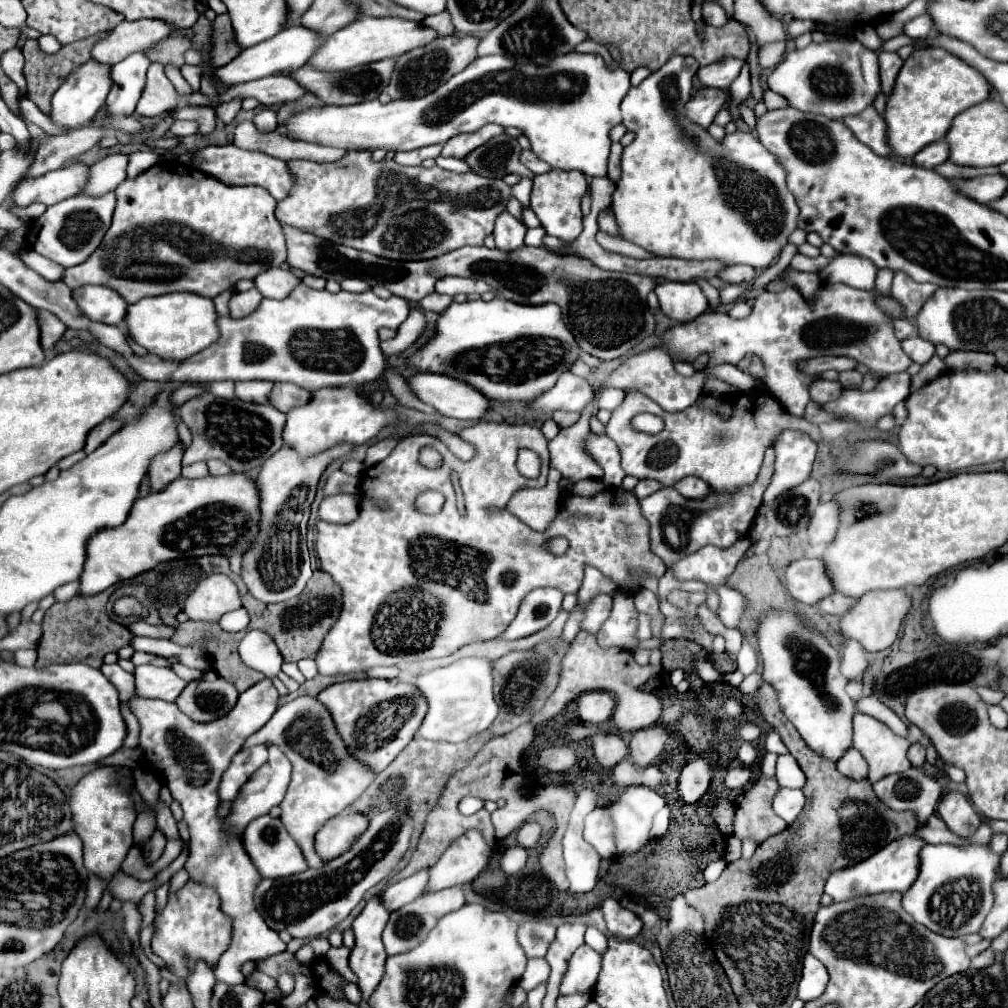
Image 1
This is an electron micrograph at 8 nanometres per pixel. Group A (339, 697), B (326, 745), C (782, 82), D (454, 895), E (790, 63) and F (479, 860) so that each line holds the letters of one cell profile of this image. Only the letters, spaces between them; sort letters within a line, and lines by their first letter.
A
B
C E
D
F

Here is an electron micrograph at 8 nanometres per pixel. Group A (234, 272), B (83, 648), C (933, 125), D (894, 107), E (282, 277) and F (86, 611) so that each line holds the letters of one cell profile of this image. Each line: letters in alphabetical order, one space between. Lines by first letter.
A
B F
C D
E

